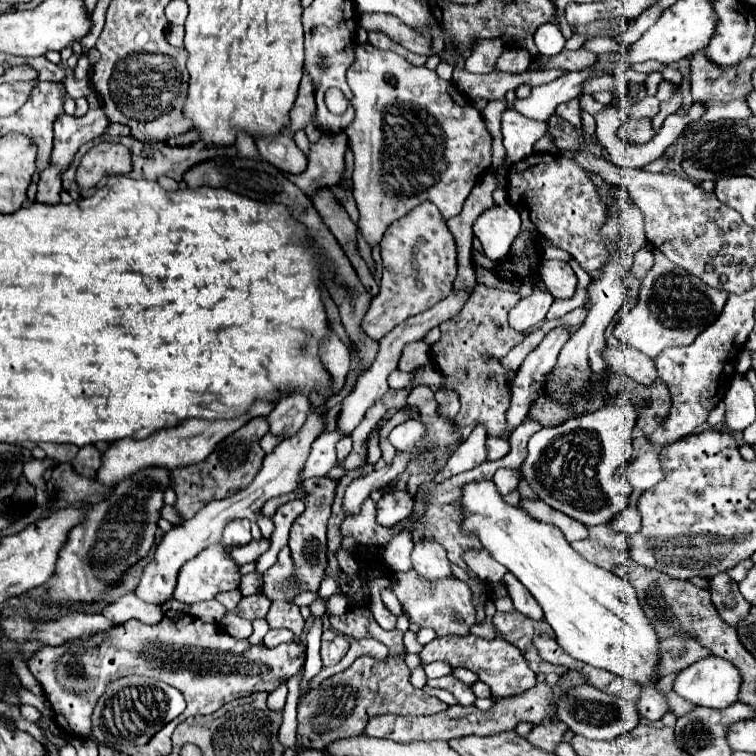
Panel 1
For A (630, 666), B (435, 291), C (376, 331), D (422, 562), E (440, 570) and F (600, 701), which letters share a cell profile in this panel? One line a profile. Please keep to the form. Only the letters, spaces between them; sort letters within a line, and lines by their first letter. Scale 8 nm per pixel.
A
B C
D E
F

